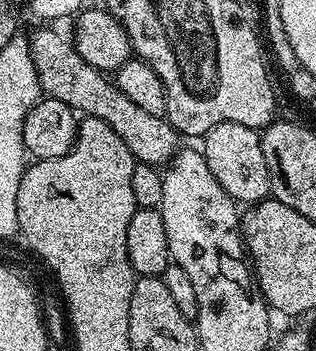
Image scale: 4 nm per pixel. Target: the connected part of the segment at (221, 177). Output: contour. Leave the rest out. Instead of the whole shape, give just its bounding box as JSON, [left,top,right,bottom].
[203,123,270,205]

